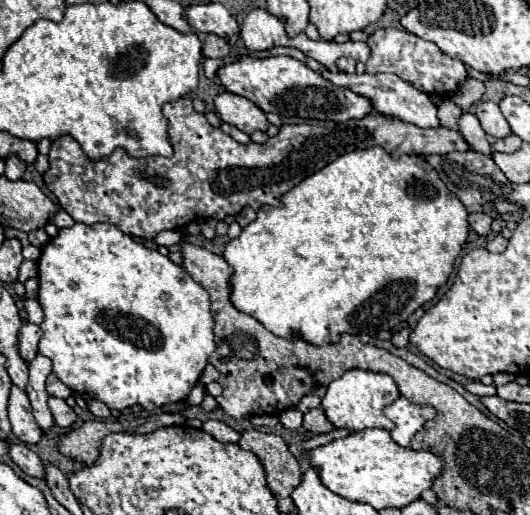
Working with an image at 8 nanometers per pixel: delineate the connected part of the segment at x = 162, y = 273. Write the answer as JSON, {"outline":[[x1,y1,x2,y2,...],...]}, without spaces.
{"outline":[[75,223,69,229,61,229,57,237,53,237,45,247,43,253,37,261,39,267,39,297,37,301,41,303,43,309,43,323,39,325,43,331,43,339,39,341,39,353,45,355,47,359,51,359,53,363,53,373,71,389,71,391,79,391,79,393,87,393,97,401,103,401,109,409,127,409,133,405,141,405,147,411,153,411,161,405,167,403,177,403,187,399,187,395,191,393,191,389,195,387,195,383,199,381,209,355,215,351,215,343,213,343,213,317,209,311,209,297,207,291,195,283,189,273,181,267,171,263,165,255,161,255,159,251,147,249,141,243,135,243,129,235,125,235,123,231,119,231,115,225,111,223,93,223,93,225,83,225,83,223]]}

